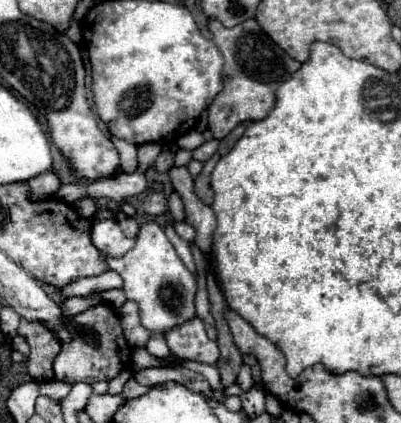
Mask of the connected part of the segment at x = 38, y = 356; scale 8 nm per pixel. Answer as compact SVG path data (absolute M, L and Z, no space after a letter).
M24 319L20 321L18 333L24 335L30 345L30 357L28 357L30 377L40 383L52 381L54 379L52 361L60 353L60 341L56 341L56 337L52 337L52 333L44 329L44 325L36 325Z

